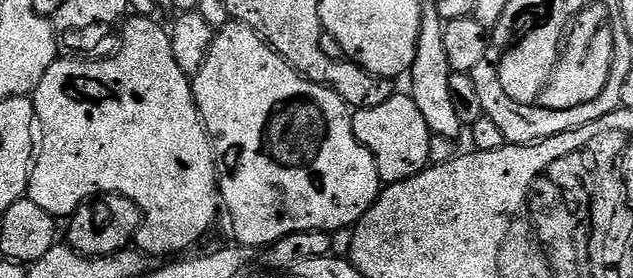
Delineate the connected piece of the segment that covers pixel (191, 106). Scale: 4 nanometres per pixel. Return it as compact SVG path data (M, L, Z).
M129 17L122 26L120 47L116 49L116 53L111 58L73 60L68 56L61 57L46 72L46 76L42 76L42 84L38 84L38 88L34 92L34 101L36 103L36 121L39 129L44 129L45 134L44 155L41 158L39 155L35 159L32 173L28 179L26 196L34 204L38 204L38 208L42 208L57 220L68 220L89 200L95 200L106 194L126 196L130 200L134 200L134 204L140 209L142 215L140 230L136 233L134 239L135 249L149 259L151 259L150 257L164 258L160 260L168 260L173 256L183 255L180 253L183 250L190 249L215 224L216 213L221 213L222 210L216 153L212 151L212 141L208 138L200 109L196 107L189 75L184 74L182 68L178 68L178 60L174 60L171 33L165 27L163 30L154 19Z

